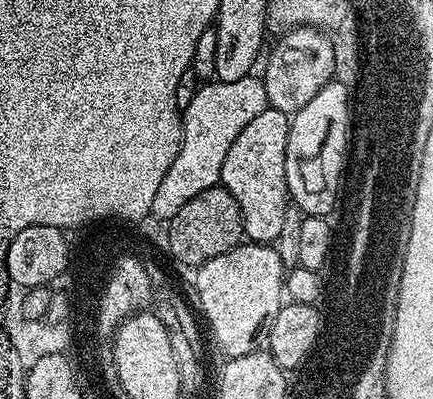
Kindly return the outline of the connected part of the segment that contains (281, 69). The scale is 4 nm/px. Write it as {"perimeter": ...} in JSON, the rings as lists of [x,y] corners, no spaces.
{"perimeter":[[[299,26],[284,32],[276,41],[278,42],[265,63],[261,78],[267,93],[268,106],[291,117],[334,78],[334,40],[324,30]]]}

